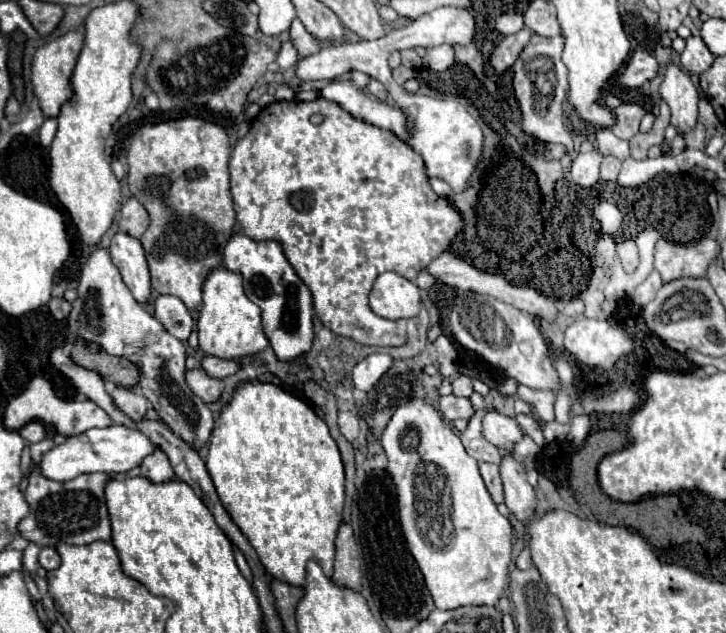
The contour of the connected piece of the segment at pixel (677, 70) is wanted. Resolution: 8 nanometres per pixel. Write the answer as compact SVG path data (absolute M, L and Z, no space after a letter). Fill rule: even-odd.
M667 63L661 81L661 97L671 107L671 125L679 133L695 127L699 91L689 73L679 63Z

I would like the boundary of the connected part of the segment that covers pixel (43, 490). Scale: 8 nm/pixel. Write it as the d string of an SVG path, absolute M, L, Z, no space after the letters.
M33 469L31 477L29 477L29 487L25 491L25 499L29 503L29 515L19 521L19 535L25 537L27 541L39 545L39 547L55 547L57 543L73 543L73 545L87 545L91 541L111 541L111 523L109 523L109 515L107 515L107 507L105 507L105 483L109 477L115 475L105 475L105 473L87 473L87 475L79 475L71 481L51 481L45 479L37 469Z

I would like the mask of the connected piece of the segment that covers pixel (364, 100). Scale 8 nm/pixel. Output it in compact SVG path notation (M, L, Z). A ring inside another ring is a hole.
M339 81L323 87L321 97L329 101L337 101L353 117L359 117L381 129L393 131L403 141L411 139L411 121L407 121L403 109L389 107L387 103L367 97L365 93L361 93L361 89L353 87L351 81Z

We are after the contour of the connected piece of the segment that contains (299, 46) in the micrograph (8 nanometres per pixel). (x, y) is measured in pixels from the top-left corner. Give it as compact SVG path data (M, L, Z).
M295 19L295 21L291 23L289 37L293 39L295 49L297 49L299 55L303 55L303 57L315 55L315 53L319 53L319 51L325 47L325 43L319 41L319 39L315 39L315 37L305 29L305 25L303 25L299 19Z

